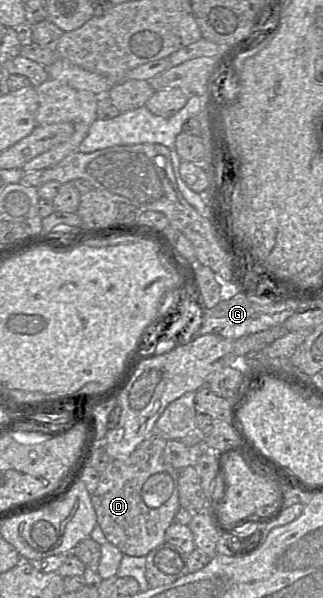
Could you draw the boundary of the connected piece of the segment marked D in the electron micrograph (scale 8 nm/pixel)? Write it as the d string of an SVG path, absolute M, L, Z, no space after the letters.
M152 434L141 442L127 457L111 460L105 470L100 473L98 486L91 495L91 502L97 517L97 524L104 536L124 555L142 557L165 542L167 528L174 522L180 509L178 481L180 470L167 464L163 458L167 444L165 437Z

